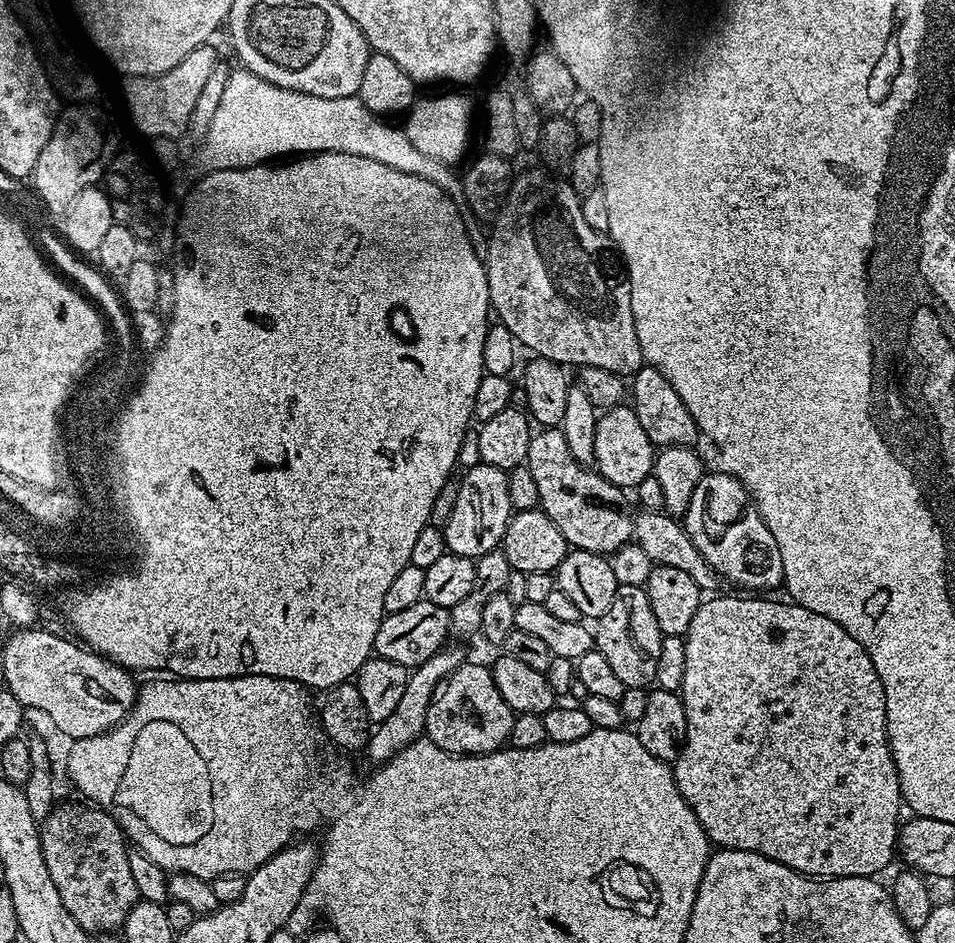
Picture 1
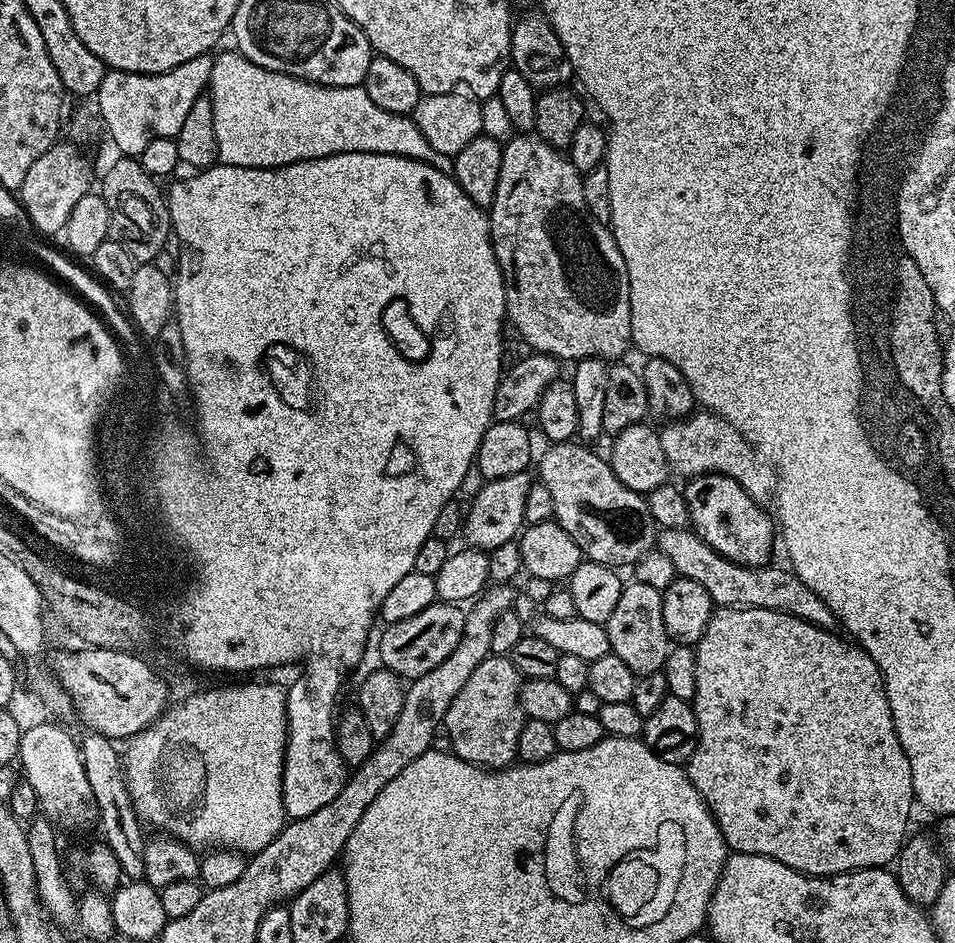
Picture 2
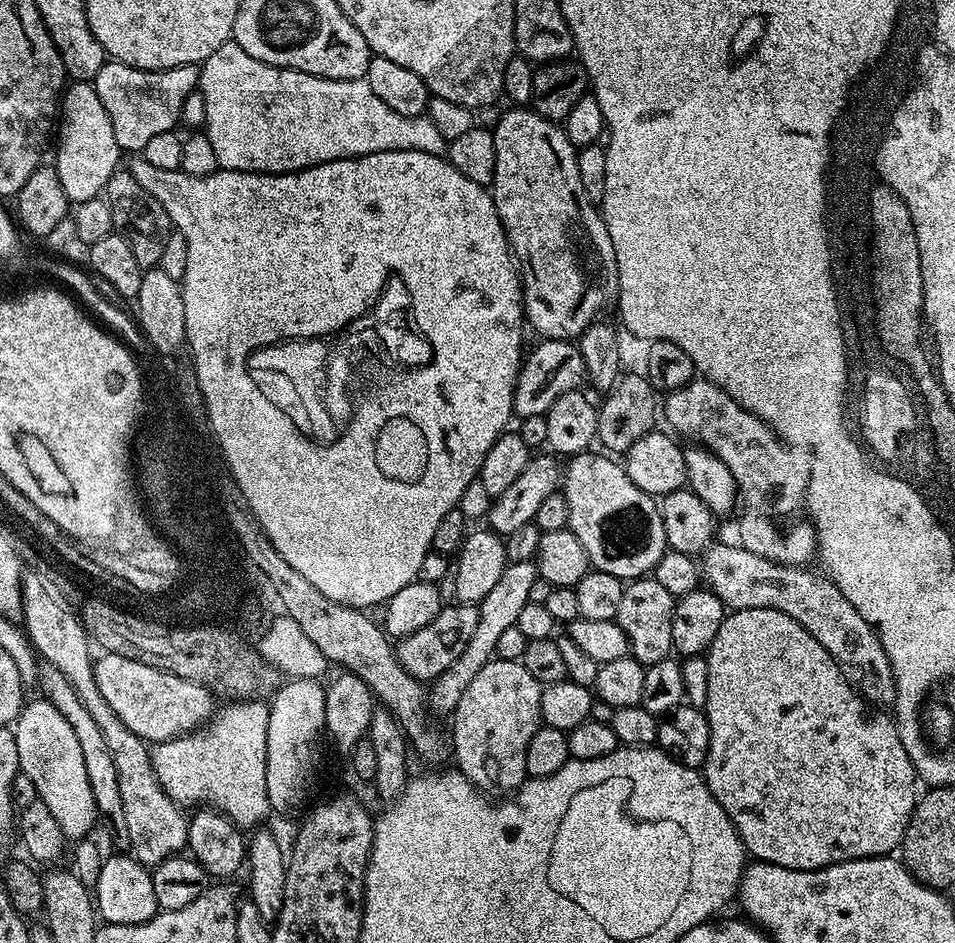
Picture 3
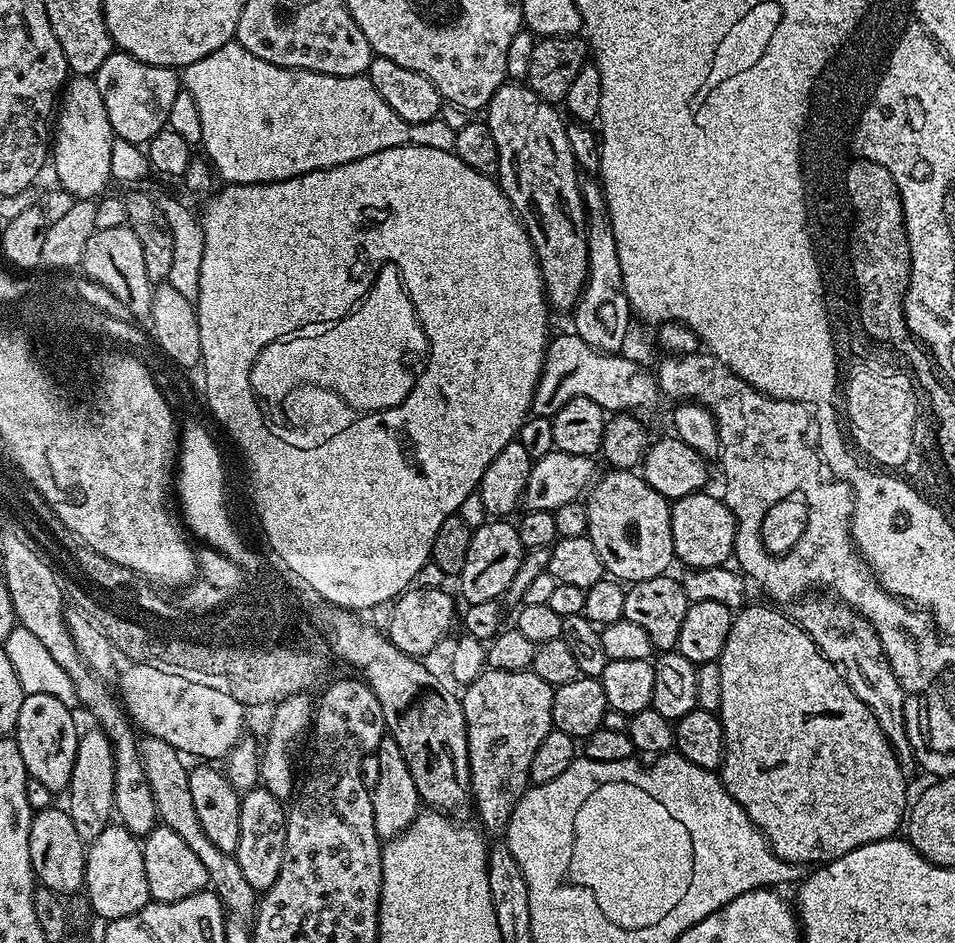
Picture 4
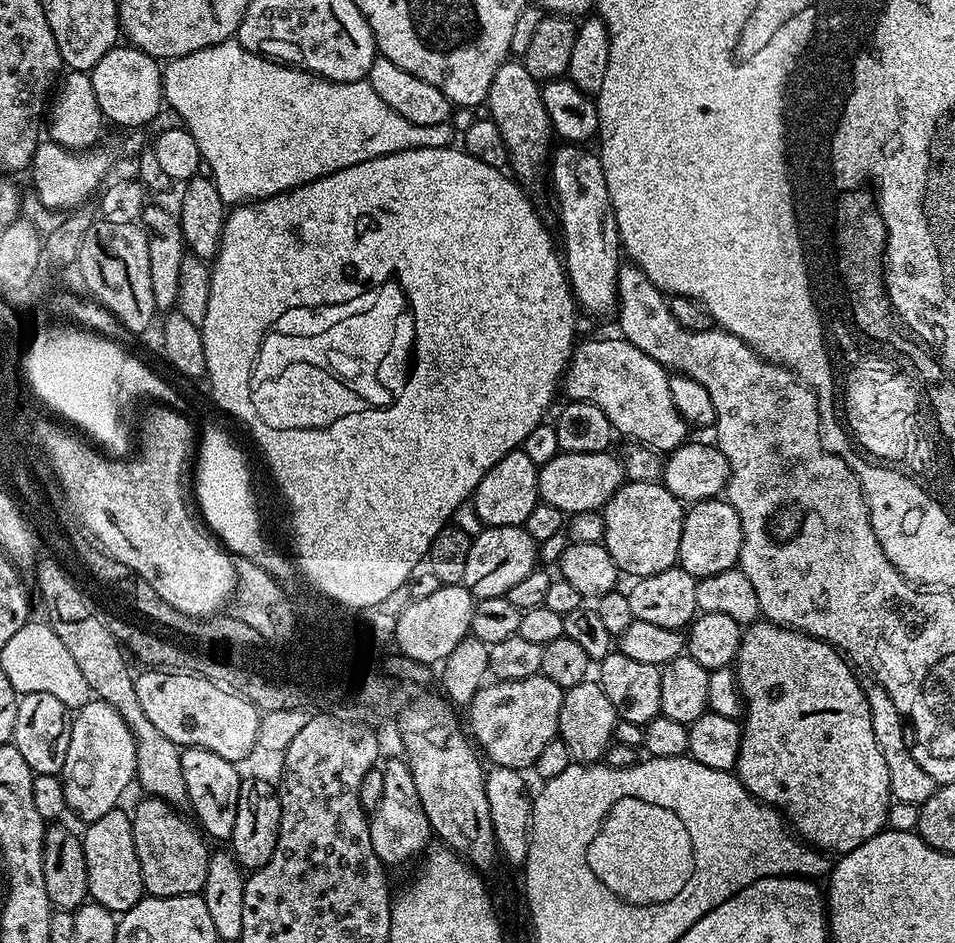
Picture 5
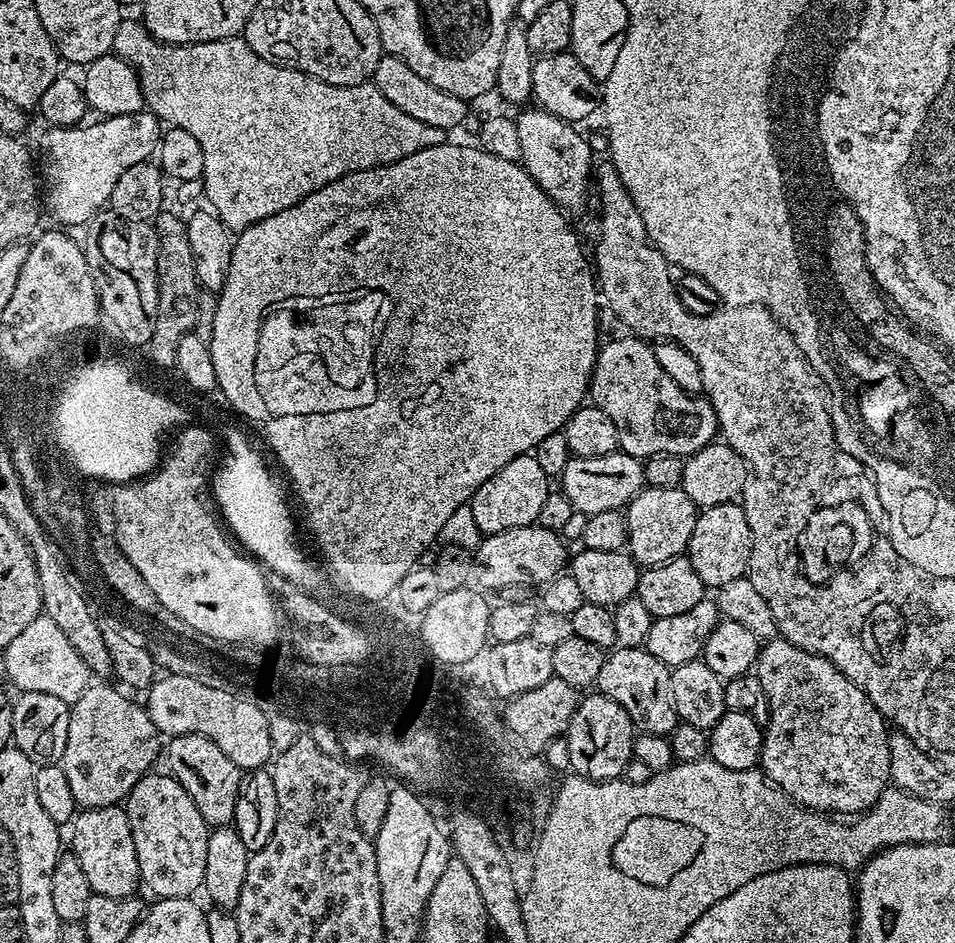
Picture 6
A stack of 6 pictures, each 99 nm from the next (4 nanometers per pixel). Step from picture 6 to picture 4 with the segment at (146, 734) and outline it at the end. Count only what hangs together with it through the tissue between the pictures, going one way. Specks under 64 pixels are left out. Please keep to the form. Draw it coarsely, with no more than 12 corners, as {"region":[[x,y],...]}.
{"region":[[99,728],[78,740],[66,811],[86,844],[114,814],[113,750]]}

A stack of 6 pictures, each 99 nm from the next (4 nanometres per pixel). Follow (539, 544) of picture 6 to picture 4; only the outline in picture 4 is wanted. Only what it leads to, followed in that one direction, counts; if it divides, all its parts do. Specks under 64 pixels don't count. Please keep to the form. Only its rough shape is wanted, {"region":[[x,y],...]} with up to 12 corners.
{"region":[[515,523],[473,528],[458,575],[471,605],[507,593],[525,551]]}

